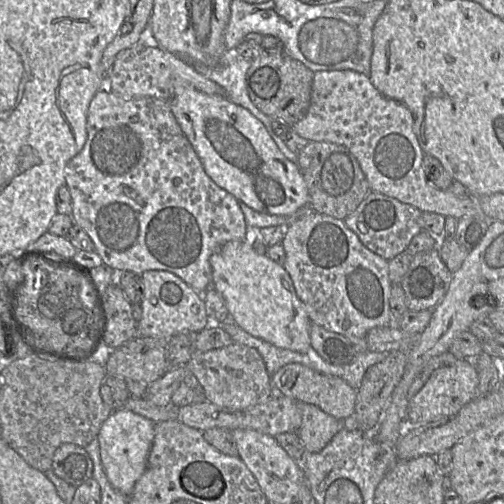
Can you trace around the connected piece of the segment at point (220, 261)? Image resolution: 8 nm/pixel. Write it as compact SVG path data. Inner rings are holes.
M245 239L224 244L210 257L210 265L211 288L224 298L234 323L279 348L297 352L306 352L311 348L311 321L284 267L267 255L257 254Z

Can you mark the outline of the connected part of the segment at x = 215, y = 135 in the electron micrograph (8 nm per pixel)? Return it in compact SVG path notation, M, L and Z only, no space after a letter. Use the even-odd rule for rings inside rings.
M175 79L171 111L200 159L207 176L253 210L282 217L309 205L309 193L298 165L280 152L263 123L226 96L208 95Z

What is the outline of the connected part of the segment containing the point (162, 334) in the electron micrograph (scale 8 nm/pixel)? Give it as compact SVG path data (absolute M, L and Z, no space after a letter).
M148 270L141 274L142 317L137 323L137 337L152 337L162 341L181 333L198 333L208 327L208 315L202 294L195 291L175 274Z

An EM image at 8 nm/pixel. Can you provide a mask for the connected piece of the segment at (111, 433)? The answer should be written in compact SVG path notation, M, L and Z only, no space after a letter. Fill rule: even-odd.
M124 408L112 412L100 428L97 439L105 473L112 486L125 496L131 495L146 470L154 434L153 421Z

